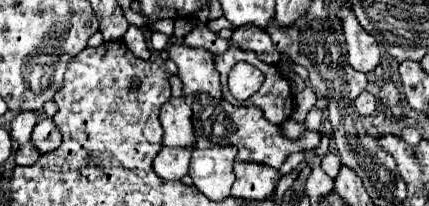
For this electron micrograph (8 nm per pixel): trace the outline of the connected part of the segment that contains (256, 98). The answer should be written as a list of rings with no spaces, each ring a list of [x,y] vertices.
[[[243,52],[243,58],[219,58],[219,62],[221,62],[221,70],[217,70],[217,72],[219,72],[219,78],[221,78],[223,98],[225,100],[229,100],[231,104],[235,104],[235,98],[233,98],[233,94],[227,88],[227,74],[229,74],[229,70],[237,62],[249,62],[249,64],[253,64],[255,68],[259,68],[263,72],[265,80],[261,84],[261,90],[255,92],[243,104],[261,108],[265,120],[269,120],[271,124],[283,124],[291,116],[291,112],[293,112],[291,84],[281,76],[281,72],[277,70],[277,66],[261,62],[253,52]]]

